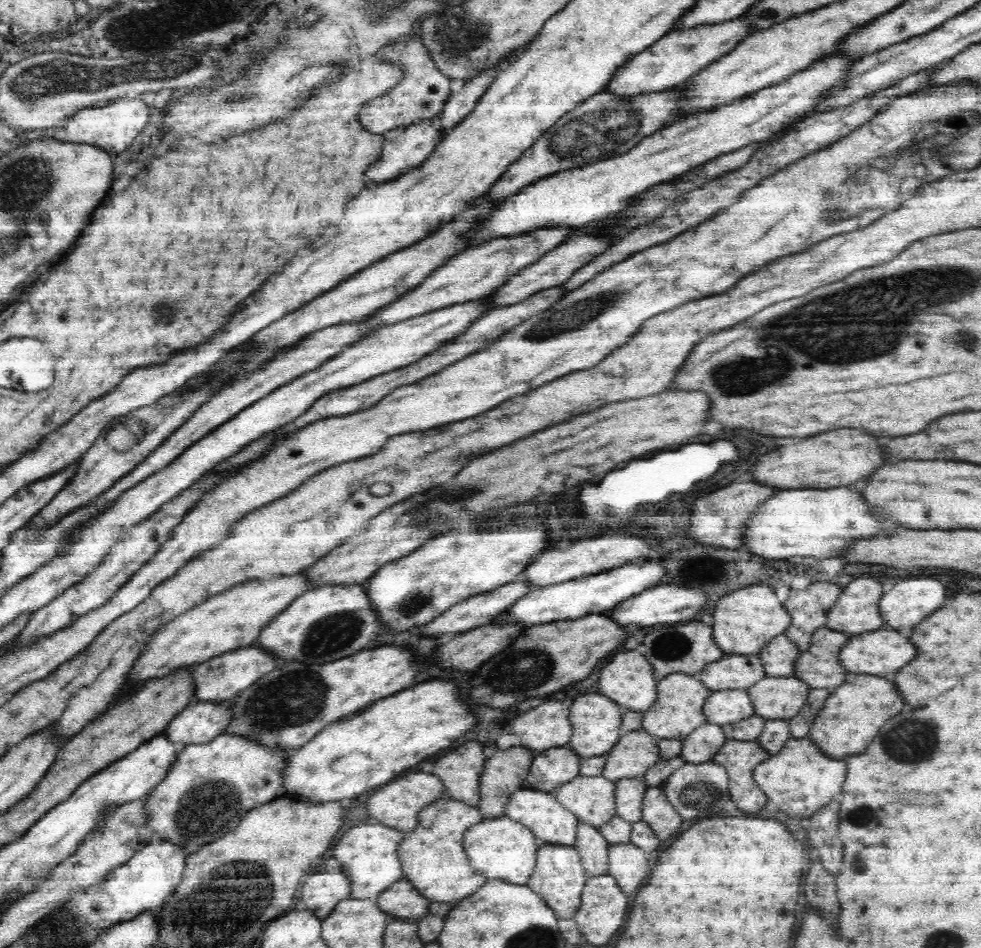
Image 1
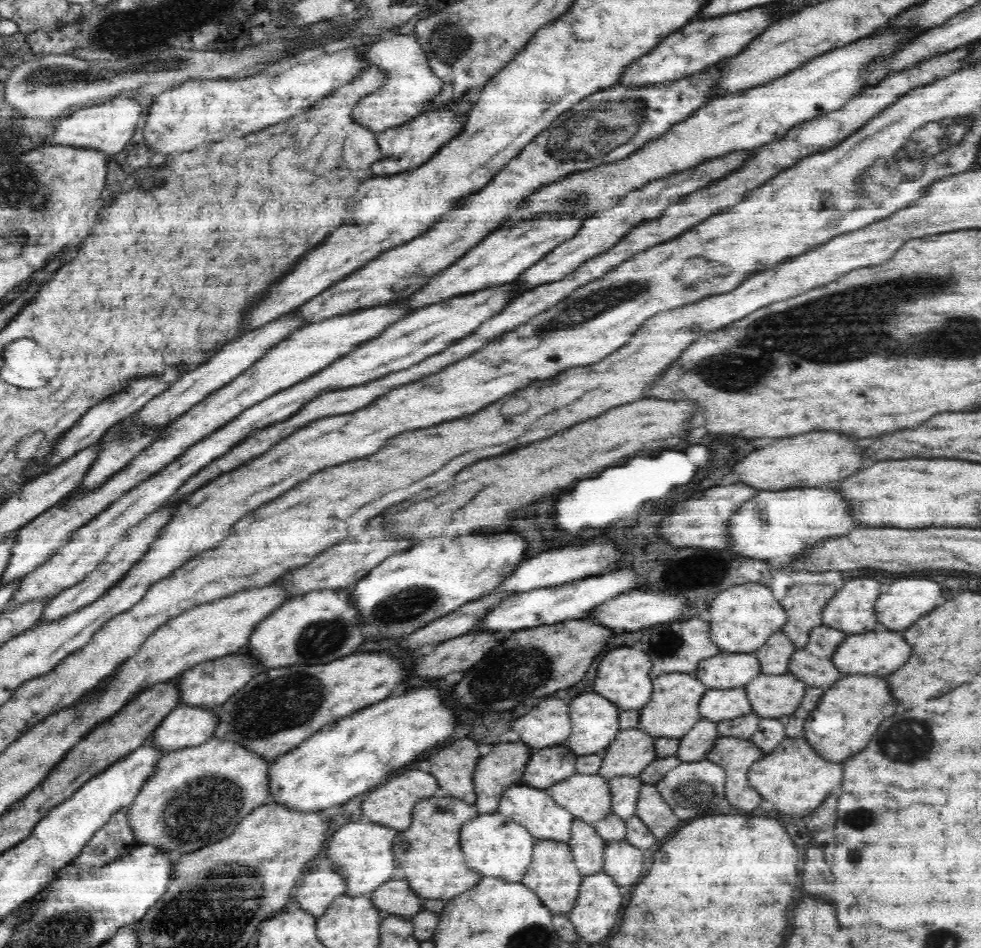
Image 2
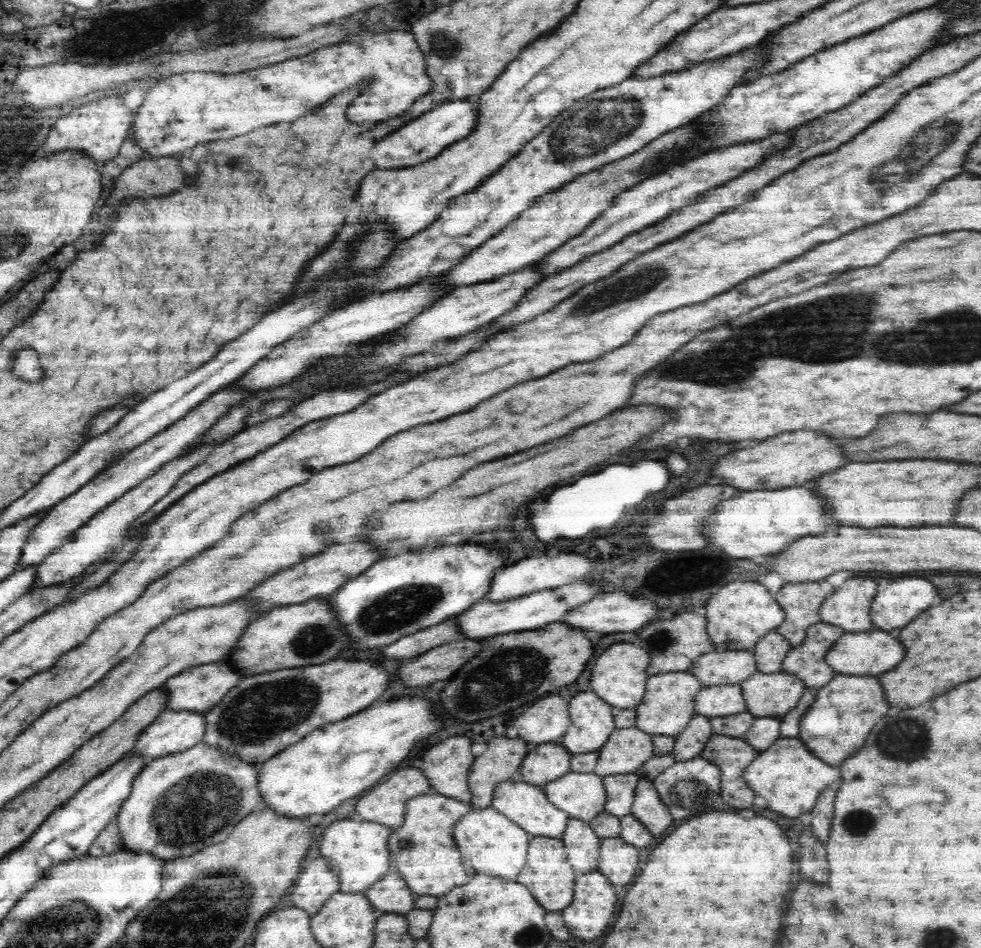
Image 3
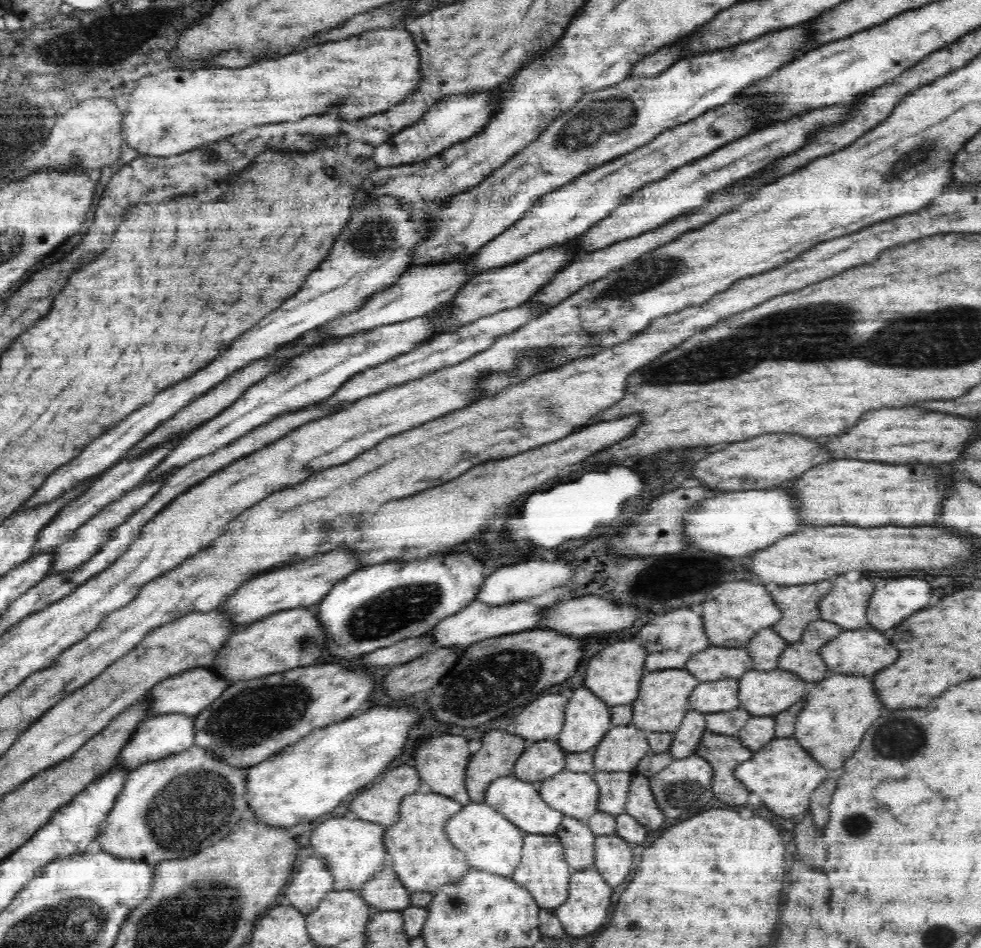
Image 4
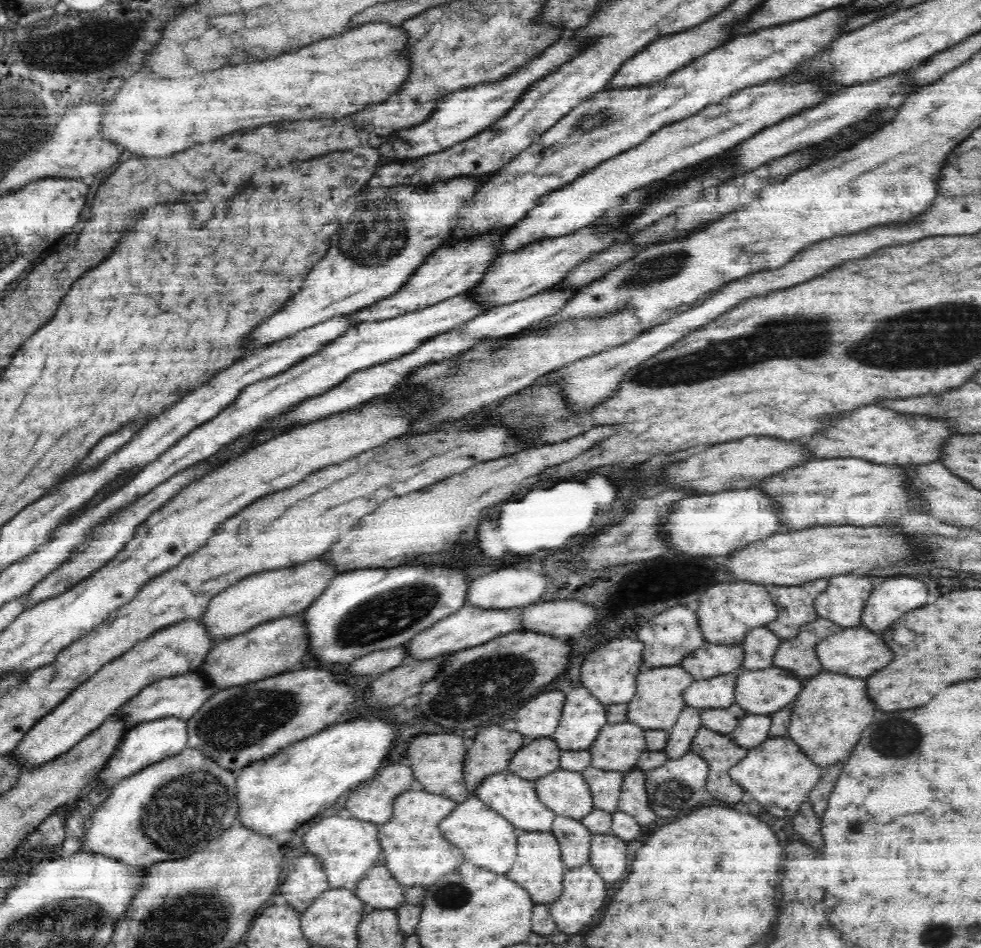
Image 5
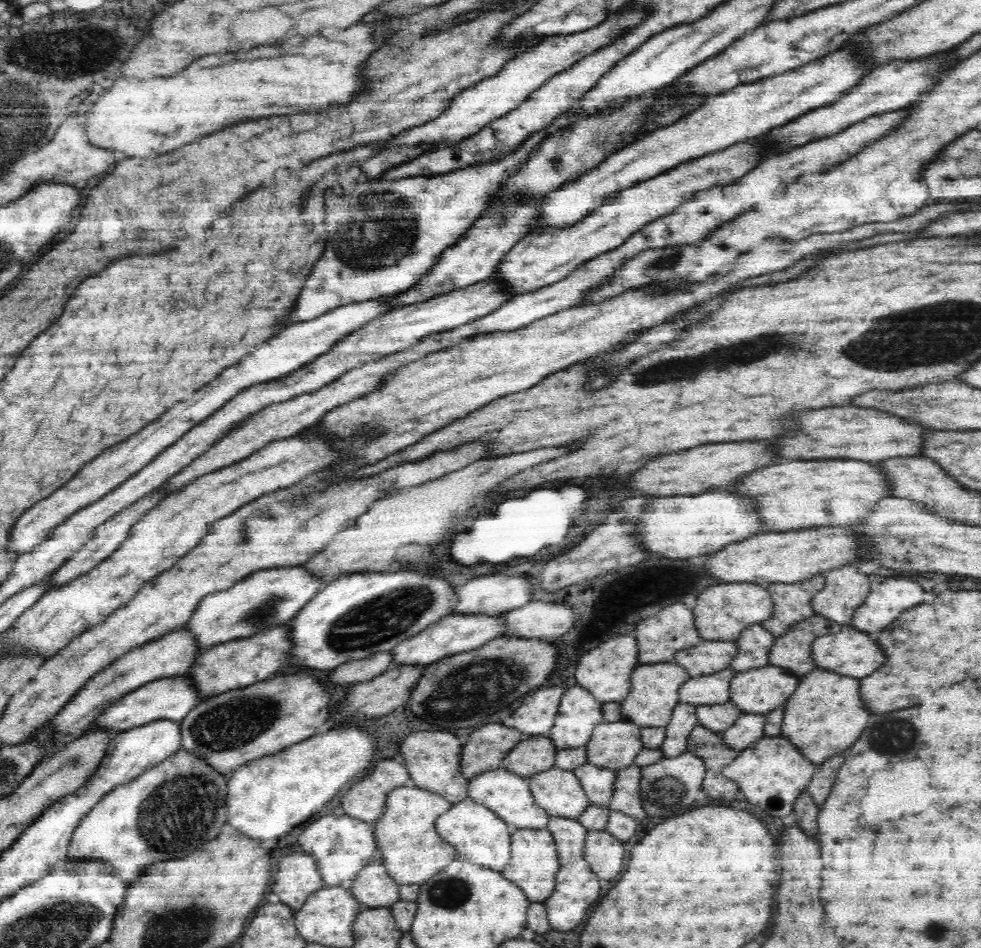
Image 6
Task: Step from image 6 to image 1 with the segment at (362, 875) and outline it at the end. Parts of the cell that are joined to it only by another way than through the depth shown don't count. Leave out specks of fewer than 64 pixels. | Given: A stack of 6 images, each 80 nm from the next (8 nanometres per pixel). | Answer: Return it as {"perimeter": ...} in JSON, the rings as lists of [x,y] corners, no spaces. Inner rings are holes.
{"perimeter":[[[398,880],[390,884],[375,899],[380,909],[391,917],[422,920],[429,914],[430,900],[422,896],[409,880]]]}

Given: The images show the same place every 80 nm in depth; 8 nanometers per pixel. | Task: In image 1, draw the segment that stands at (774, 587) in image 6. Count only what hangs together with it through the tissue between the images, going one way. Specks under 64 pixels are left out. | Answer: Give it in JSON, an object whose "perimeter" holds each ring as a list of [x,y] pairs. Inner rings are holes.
{"perimeter":[[[816,582],[804,590],[791,589],[783,605],[791,616],[791,624],[784,634],[801,650],[810,648],[812,634],[826,627],[826,614],[842,592],[842,586],[830,582]]]}

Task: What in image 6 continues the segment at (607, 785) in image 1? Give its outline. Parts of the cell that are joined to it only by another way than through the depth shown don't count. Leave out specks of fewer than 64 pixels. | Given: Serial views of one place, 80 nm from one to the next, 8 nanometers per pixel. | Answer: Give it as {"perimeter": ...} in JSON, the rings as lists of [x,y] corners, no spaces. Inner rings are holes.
{"perimeter":[[[556,766],[527,778],[535,803],[551,817],[577,819],[591,804],[573,771]]]}

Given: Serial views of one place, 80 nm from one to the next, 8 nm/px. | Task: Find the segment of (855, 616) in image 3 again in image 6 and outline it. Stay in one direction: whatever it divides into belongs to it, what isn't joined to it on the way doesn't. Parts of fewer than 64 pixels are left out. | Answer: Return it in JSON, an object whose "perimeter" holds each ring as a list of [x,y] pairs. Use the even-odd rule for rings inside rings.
{"perimeter":[[[856,563],[840,565],[823,574],[825,584],[815,593],[811,607],[816,615],[847,626],[851,614],[871,591],[868,575],[860,573]]]}

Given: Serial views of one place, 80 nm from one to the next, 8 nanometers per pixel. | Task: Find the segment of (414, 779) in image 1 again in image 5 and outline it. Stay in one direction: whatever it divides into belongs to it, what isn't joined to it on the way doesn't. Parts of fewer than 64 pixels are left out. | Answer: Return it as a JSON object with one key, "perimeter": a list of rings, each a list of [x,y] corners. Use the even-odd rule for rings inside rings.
{"perimeter":[[[390,764],[366,786],[358,788],[345,803],[352,816],[375,823],[378,826],[391,818],[394,812],[394,798],[410,791],[414,784],[414,773],[410,766]]]}

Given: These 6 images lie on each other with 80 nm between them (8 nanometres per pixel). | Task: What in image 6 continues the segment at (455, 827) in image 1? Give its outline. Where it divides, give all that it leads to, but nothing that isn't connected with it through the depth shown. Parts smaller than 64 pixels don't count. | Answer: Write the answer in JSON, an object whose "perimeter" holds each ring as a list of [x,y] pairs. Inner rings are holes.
{"perimeter":[[[400,785],[387,794],[382,816],[372,824],[372,830],[378,848],[377,859],[384,863],[388,874],[399,885],[420,885],[458,857],[454,847],[442,840],[435,827],[435,820],[451,805],[444,797],[420,787]]]}

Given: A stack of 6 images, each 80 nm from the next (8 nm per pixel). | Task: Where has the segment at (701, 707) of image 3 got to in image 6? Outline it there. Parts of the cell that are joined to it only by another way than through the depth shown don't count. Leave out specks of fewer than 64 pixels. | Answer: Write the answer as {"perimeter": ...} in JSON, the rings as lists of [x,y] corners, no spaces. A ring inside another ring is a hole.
{"perimeter":[[[732,668],[691,677],[678,688],[678,698],[682,703],[693,705],[724,704],[730,701],[730,682],[736,671]]]}

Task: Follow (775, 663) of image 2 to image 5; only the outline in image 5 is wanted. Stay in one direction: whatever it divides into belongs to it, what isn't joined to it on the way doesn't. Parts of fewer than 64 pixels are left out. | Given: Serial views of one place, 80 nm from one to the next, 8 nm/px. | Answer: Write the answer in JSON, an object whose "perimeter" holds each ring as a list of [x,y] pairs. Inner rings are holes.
{"perimeter":[[[766,626],[752,628],[741,645],[744,650],[741,668],[743,670],[762,670],[774,667],[772,658],[782,641],[783,639]]]}

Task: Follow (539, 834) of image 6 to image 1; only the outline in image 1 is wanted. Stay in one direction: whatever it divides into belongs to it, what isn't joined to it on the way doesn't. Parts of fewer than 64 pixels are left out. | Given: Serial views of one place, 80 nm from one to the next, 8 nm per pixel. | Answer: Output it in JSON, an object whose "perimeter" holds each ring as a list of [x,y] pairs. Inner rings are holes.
{"perimeter":[[[539,843],[534,874],[530,876],[530,880],[526,884],[546,901],[559,919],[572,919],[575,912],[578,912],[584,884],[589,877],[582,868],[582,861],[574,846]]]}

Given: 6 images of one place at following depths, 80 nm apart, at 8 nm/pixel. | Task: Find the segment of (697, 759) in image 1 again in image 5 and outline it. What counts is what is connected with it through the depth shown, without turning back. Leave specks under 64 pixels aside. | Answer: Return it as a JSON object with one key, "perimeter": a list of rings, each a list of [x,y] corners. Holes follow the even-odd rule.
{"perimeter":[[[690,706],[682,708],[678,720],[669,730],[670,736],[666,748],[663,749],[668,758],[676,759],[689,753],[690,744],[694,740],[695,733],[698,732],[699,728],[703,727],[700,712],[701,709]]]}

